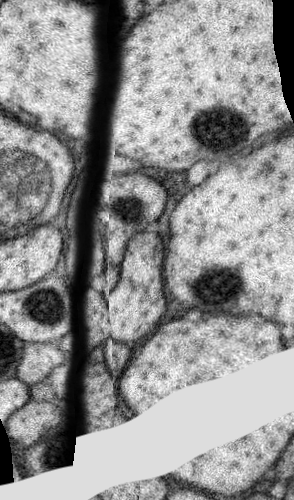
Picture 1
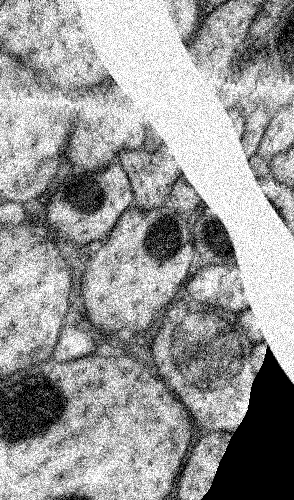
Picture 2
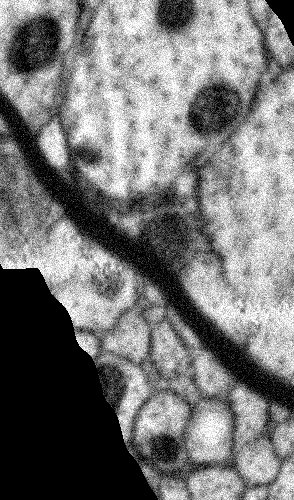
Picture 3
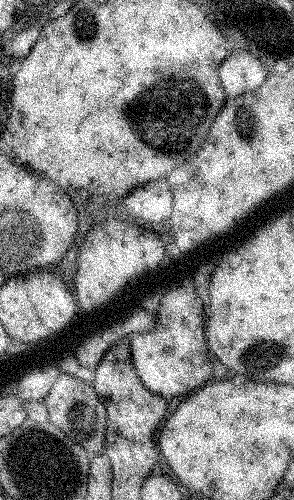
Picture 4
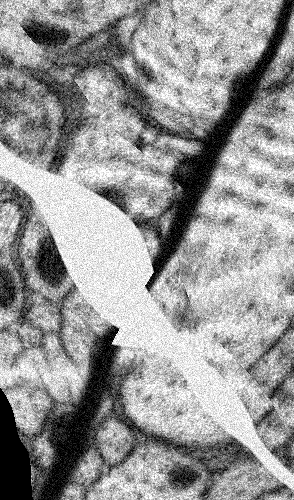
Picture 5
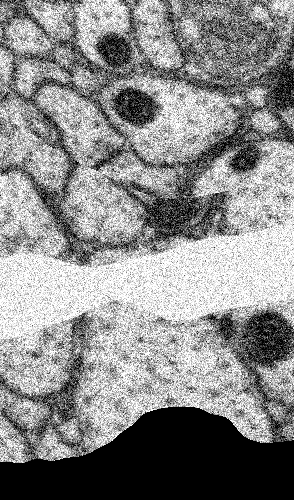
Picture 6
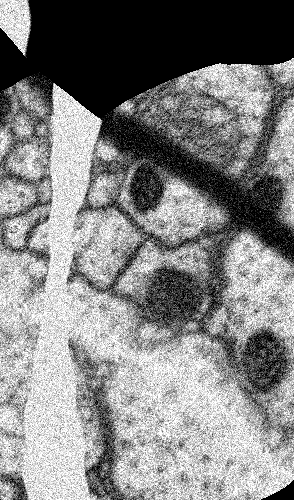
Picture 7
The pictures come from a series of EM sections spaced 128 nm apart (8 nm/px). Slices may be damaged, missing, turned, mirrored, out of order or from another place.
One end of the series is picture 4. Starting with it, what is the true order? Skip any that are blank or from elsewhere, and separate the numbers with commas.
4, 1, 2, 5, 6, 7, 3

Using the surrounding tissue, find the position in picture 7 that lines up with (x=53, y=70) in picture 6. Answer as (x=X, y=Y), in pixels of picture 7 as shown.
(x=43, y=213)

